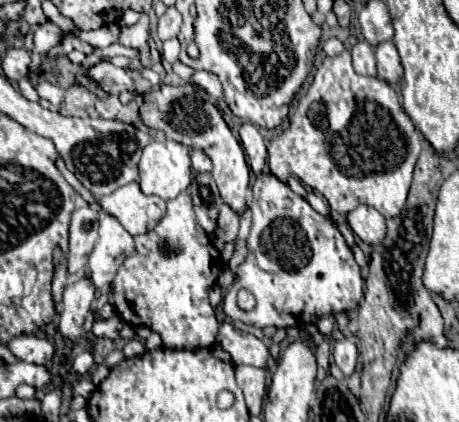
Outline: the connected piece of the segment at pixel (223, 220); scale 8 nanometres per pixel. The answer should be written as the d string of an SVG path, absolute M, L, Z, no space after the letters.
M224 204L224 206L220 208L218 222L216 222L216 240L214 240L214 246L216 246L218 250L224 250L224 246L238 236L238 224L240 224L238 214L234 214L234 212Z

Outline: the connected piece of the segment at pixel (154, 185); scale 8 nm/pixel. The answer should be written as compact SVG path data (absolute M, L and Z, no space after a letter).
M174 140L150 142L138 164L140 190L164 200L176 198L192 182L190 150Z

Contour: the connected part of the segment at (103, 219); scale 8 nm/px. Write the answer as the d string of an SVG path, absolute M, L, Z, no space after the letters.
M100 210L100 240L94 246L88 262L88 276L98 290L108 286L126 254L134 250L134 238L120 226L120 222L108 212Z

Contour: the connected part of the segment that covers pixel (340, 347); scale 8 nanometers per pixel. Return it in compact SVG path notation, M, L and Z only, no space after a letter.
M348 338L338 340L336 346L334 346L334 360L336 360L336 366L344 372L344 376L354 374L356 360L358 360L358 348L356 348L356 344L350 342Z

